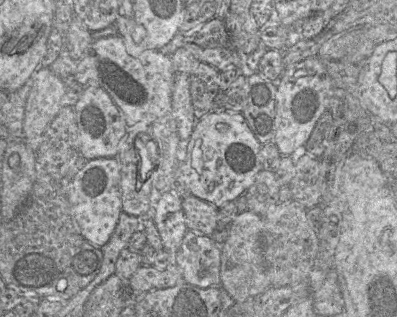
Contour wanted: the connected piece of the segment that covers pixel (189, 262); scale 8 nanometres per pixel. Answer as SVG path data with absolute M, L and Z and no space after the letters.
M187 230L175 253L184 282L199 288L221 287L221 246L210 236Z

